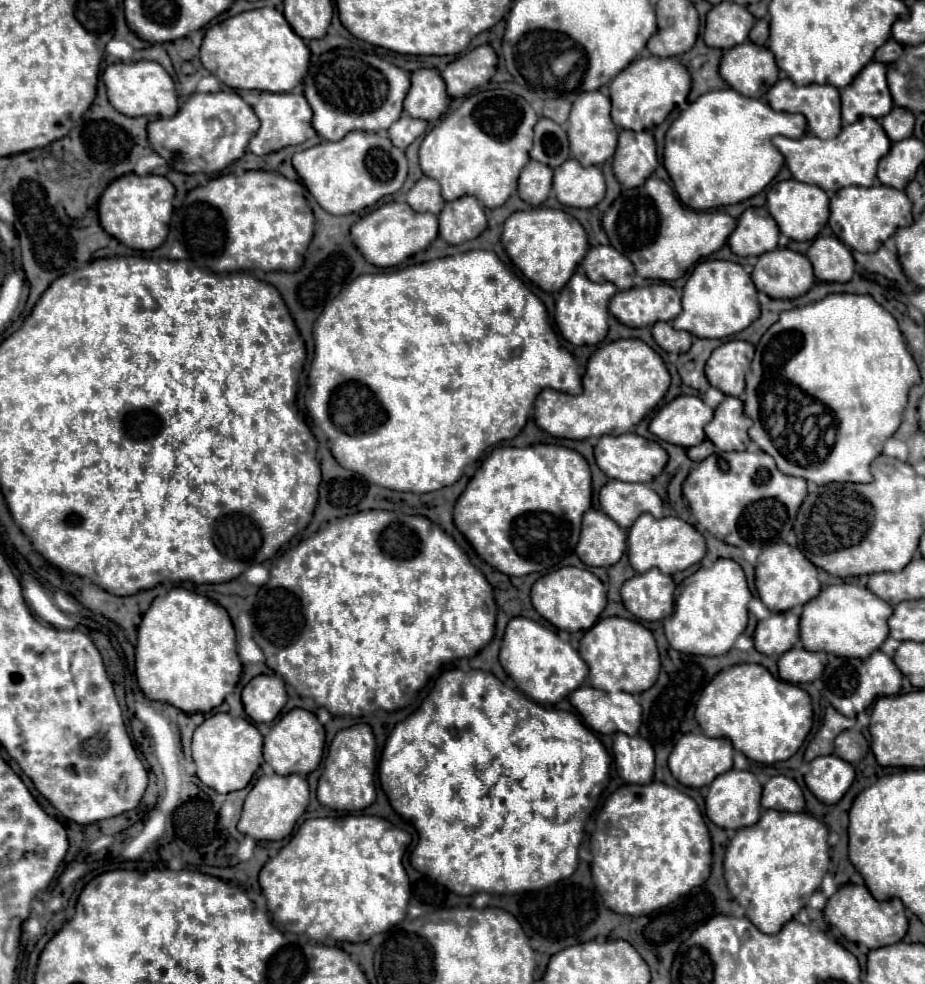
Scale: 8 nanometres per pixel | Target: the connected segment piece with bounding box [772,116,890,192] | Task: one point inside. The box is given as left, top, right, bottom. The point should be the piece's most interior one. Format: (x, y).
(850, 159)

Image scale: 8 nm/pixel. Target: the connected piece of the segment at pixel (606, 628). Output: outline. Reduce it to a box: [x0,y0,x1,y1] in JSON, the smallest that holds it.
[578,618,660,694]

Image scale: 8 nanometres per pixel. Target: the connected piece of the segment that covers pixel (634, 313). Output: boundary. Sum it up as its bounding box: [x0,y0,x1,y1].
[610,284,680,328]

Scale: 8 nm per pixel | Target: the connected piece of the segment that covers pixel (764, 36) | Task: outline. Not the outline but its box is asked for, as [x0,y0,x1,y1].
[750,20,768,46]

